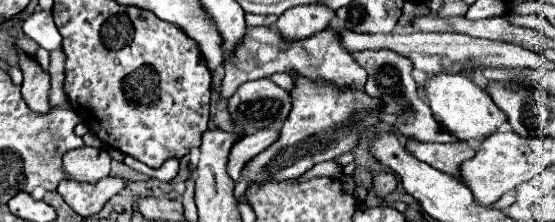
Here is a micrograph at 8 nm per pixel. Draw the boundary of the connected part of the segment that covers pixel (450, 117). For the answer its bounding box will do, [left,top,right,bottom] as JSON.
[425,74,507,142]

